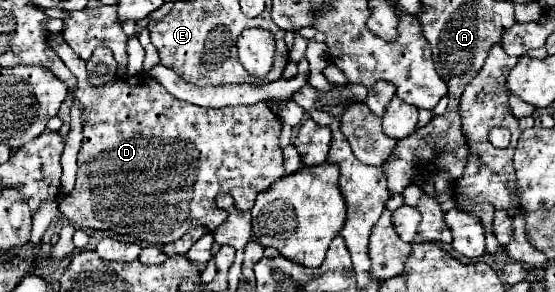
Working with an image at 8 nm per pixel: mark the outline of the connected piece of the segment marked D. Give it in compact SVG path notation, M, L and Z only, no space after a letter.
M50 33L48 37L50 47L56 51L56 55L66 63L66 67L76 75L78 83L74 89L74 97L84 105L84 141L82 141L82 149L78 153L78 175L76 175L76 185L74 191L68 193L64 199L60 199L58 207L60 213L66 215L70 219L70 223L74 223L76 227L82 229L108 229L116 235L124 235L124 241L132 241L138 243L140 247L148 247L148 245L164 245L164 243L172 243L176 239L180 239L188 229L198 227L198 225L206 225L210 231L214 231L224 219L226 219L226 211L220 209L216 205L216 195L218 193L230 193L234 197L234 205L240 211L246 211L254 205L256 195L260 191L266 191L276 179L284 177L284 167L282 167L282 149L278 143L280 137L280 127L282 121L280 117L264 103L254 103L254 105L238 105L238 107L220 107L220 109L208 109L208 107L198 107L186 101L176 99L174 95L170 95L156 79L152 79L146 73L134 75L134 77L124 77L124 79L116 79L110 83L104 83L100 87L94 87L88 83L88 75L86 75L86 63L72 51L72 47L68 47L68 43L64 43L64 37L60 33Z

